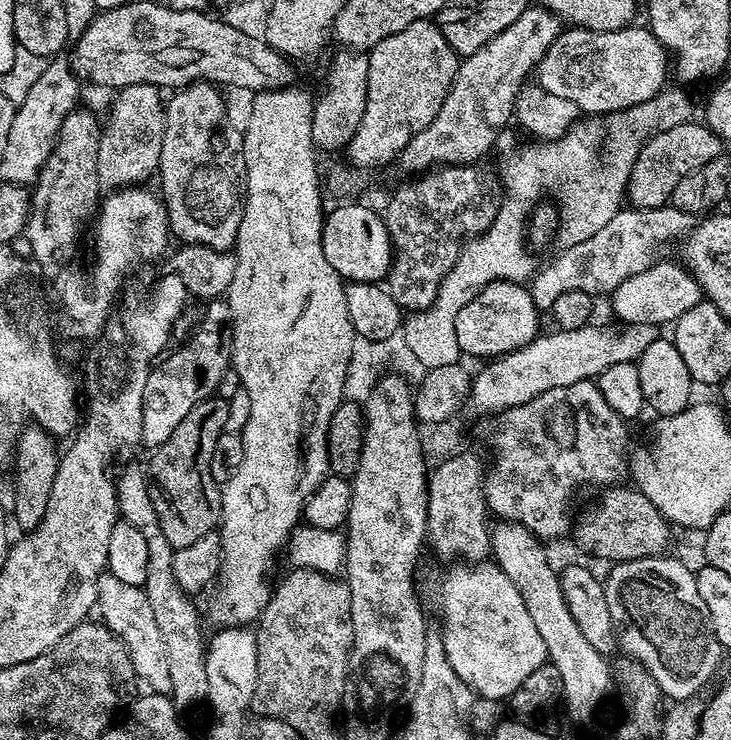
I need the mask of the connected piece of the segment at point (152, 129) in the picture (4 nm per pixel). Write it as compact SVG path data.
M135 84L119 89L109 110L109 120L102 124L98 150L98 178L108 190L140 186L157 175L164 137L165 97L154 84Z

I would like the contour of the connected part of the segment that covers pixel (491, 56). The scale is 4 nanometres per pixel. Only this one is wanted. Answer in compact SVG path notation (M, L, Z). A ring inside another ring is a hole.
M529 6L502 34L490 38L482 50L474 50L474 54L463 57L457 63L454 82L446 94L446 102L442 102L442 110L434 114L434 122L426 126L414 138L410 138L408 145L398 156L398 163L404 172L410 174L424 174L429 170L438 169L447 165L475 164L481 161L486 152L492 148L492 143L500 136L500 131L511 121L516 106L516 96L525 83L524 75L533 71L534 65L543 56L554 38L558 38L562 31L562 21L555 12L543 6Z

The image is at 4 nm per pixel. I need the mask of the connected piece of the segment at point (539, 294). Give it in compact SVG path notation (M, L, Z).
M671 204L658 208L624 208L616 212L593 237L567 245L550 264L533 275L528 289L537 311L551 311L559 295L580 290L593 296L610 294L622 281L648 269L657 259L658 248L668 240L681 239L692 231L694 218Z

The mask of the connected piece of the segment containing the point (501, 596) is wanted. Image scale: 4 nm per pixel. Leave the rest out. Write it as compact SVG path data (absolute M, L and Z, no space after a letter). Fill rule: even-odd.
M460 562L444 576L440 584L440 616L444 619L444 649L450 666L454 666L454 674L464 684L471 686L477 697L488 700L507 701L542 666L548 659L546 642L542 642L530 610L526 610L526 602L522 602L522 594L518 594L518 586L506 578L506 574L495 562L476 562L469 566Z

